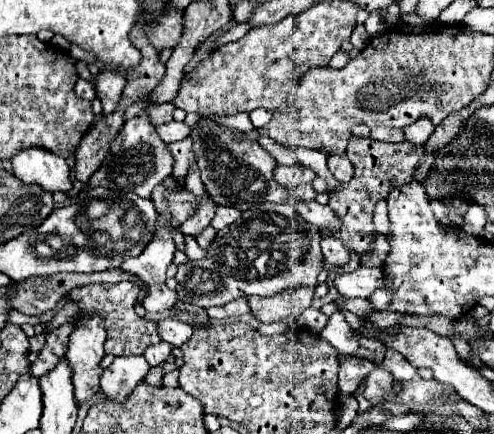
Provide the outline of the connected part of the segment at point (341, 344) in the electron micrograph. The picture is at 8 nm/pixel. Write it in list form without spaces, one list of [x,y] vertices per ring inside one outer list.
[[[331,316],[325,330],[321,332],[321,338],[325,338],[339,354],[353,354],[359,348],[357,338],[351,332],[351,326],[343,320],[343,316]]]

